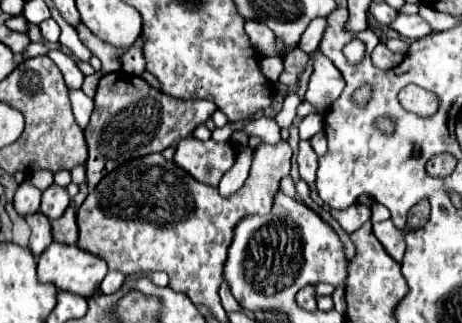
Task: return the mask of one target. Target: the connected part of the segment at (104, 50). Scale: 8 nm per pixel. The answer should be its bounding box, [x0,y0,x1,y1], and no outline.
[76,23,127,75]

